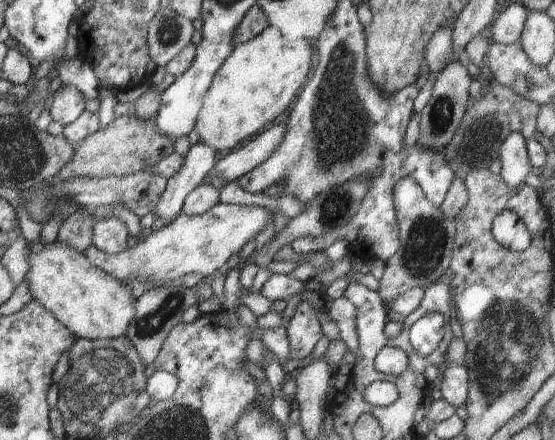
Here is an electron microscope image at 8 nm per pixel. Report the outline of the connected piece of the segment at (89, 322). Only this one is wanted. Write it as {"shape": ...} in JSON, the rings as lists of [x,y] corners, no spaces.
{"shape":[[[58,239],[51,245],[44,245],[39,240],[35,244],[30,244],[33,251],[31,257],[31,268],[25,279],[29,281],[32,297],[39,301],[43,307],[77,338],[87,340],[105,340],[126,338],[129,325],[136,315],[134,305],[135,298],[139,290],[131,286],[126,286],[111,275],[104,273],[101,269],[92,267],[89,261],[80,252],[59,242]]]}

